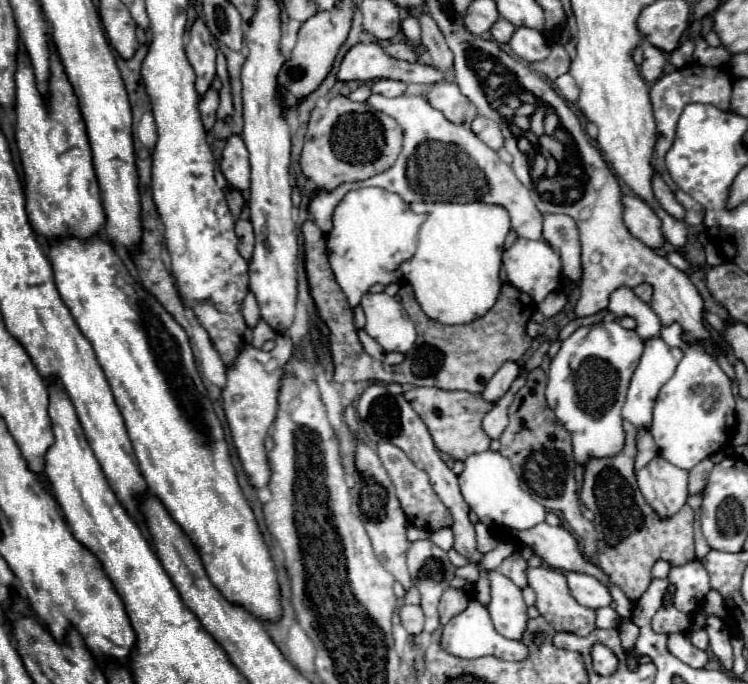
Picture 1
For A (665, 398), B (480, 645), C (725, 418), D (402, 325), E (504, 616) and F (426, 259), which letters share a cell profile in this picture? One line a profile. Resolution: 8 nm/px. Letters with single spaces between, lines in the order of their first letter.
A C
B
D
E
F

